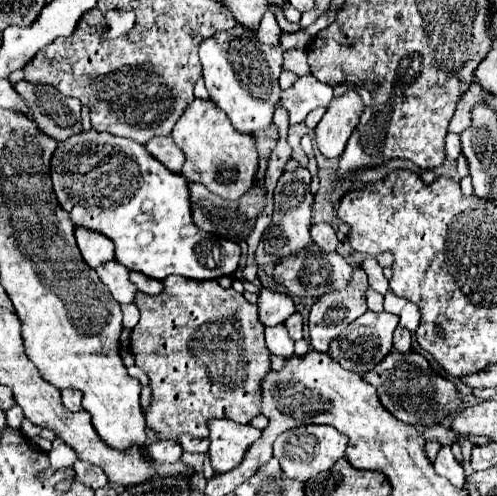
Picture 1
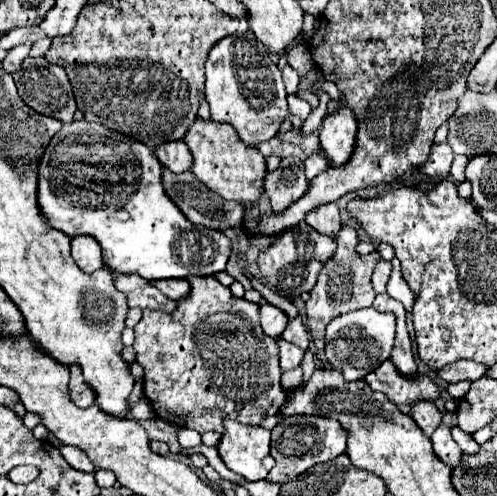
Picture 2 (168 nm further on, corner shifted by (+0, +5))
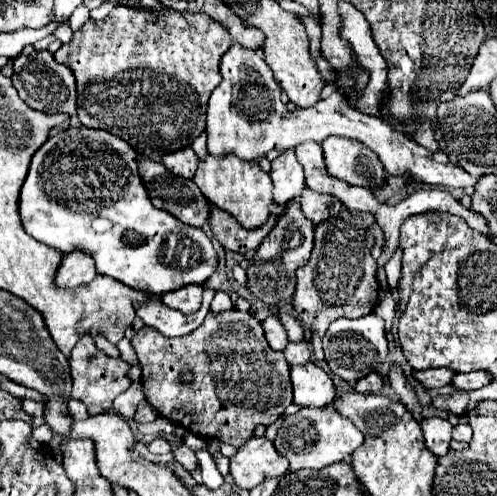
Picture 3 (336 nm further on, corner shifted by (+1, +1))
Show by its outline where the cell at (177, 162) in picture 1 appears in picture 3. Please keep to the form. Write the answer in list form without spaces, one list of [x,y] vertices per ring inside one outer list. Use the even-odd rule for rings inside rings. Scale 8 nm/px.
[[[181,148],[179,152],[171,152],[171,154],[165,154],[161,158],[161,162],[177,176],[181,178],[193,178],[195,176],[195,170],[197,170],[197,164],[199,164],[199,158],[197,154],[193,152],[193,148]]]

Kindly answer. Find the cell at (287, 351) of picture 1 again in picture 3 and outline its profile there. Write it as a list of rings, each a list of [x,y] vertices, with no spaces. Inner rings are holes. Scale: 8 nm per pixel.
[[[309,362],[307,366],[291,366],[293,394],[297,406],[307,408],[325,408],[335,398],[335,386],[329,374],[317,364]]]

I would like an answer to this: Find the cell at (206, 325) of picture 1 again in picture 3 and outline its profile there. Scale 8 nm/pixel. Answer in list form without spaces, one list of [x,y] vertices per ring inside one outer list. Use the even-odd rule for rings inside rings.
[[[209,312],[205,322],[197,328],[197,332],[191,332],[183,338],[165,338],[157,330],[145,326],[141,332],[133,336],[131,346],[137,352],[137,358],[143,366],[141,384],[145,400],[153,404],[161,416],[173,420],[173,424],[181,424],[187,432],[199,434],[203,438],[221,438],[225,444],[239,448],[241,444],[245,444],[245,440],[253,436],[255,426],[273,424],[293,402],[289,364],[283,352],[275,352],[269,348],[263,336],[261,322],[249,312]],[[187,368],[191,368],[195,374],[195,380],[191,384],[181,382],[181,372]]]

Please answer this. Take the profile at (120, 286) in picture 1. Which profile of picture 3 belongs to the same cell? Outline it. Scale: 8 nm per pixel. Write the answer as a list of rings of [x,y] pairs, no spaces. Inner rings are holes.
[[[209,290],[205,300],[203,300],[201,312],[195,312],[195,314],[181,314],[181,312],[165,306],[161,302],[161,298],[153,296],[149,304],[143,304],[143,306],[137,308],[137,316],[145,322],[145,326],[155,328],[157,332],[161,332],[167,338],[187,336],[189,332],[197,330],[201,326],[201,322],[205,320],[205,316],[209,312],[211,296],[213,296],[213,292]]]

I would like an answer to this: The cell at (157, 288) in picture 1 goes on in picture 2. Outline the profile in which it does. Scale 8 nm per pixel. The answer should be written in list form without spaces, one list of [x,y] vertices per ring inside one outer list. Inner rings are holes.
[[[154,280],[150,284],[154,284],[158,290],[162,290],[164,296],[168,296],[172,300],[188,296],[188,292],[190,292],[190,284],[186,280],[158,280],[158,282]]]

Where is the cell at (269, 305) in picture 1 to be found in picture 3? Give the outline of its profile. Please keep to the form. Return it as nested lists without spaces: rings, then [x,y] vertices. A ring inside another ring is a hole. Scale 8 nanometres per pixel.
[[[269,316],[265,322],[263,322],[263,330],[265,330],[265,338],[269,342],[269,346],[273,350],[279,350],[283,352],[285,350],[285,344],[289,344],[287,340],[287,330],[285,326],[279,322],[277,316]]]

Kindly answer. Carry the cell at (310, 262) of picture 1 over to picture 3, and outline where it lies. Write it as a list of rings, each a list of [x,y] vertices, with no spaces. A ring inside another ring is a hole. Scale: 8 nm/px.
[[[293,198],[289,204],[285,204],[283,214],[271,228],[269,236],[261,242],[255,256],[251,258],[247,266],[247,290],[261,300],[263,304],[279,304],[283,300],[289,300],[295,290],[295,270],[303,264],[307,264],[309,254],[313,250],[313,222],[305,220],[305,214],[301,212],[299,200]]]

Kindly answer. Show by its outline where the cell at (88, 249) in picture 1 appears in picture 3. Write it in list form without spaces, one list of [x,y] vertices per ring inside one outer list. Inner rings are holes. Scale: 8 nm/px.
[[[71,252],[65,254],[57,274],[55,274],[55,284],[59,288],[75,288],[85,282],[91,282],[97,276],[93,258],[85,252]]]

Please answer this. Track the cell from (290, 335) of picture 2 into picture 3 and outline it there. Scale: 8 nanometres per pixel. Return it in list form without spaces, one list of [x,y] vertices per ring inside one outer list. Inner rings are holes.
[[[289,342],[289,346],[285,348],[285,358],[291,366],[301,366],[307,364],[311,360],[311,350],[309,344],[303,342]]]

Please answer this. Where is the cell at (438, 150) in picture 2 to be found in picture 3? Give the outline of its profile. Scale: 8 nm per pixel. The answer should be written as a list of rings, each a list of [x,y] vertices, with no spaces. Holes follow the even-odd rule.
[[[231,44],[221,60],[221,76],[223,82],[213,90],[207,108],[205,132],[207,150],[211,156],[233,154],[245,162],[257,162],[257,158],[263,158],[273,148],[287,150],[307,140],[323,142],[329,136],[345,136],[369,146],[379,156],[389,174],[411,178],[413,182],[425,182],[445,188],[467,188],[475,186],[479,180],[475,176],[469,176],[469,172],[465,172],[463,168],[451,164],[445,152],[429,152],[427,148],[397,132],[385,120],[349,108],[341,92],[333,92],[329,98],[319,100],[307,110],[289,112],[281,102],[281,86],[273,78],[273,70],[265,64],[261,52]]]

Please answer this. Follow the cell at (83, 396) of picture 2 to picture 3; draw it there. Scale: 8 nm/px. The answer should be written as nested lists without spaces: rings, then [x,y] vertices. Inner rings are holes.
[[[83,336],[75,344],[69,358],[69,366],[71,366],[71,378],[73,378],[73,398],[81,400],[87,406],[89,414],[107,412],[113,400],[131,386],[129,364],[123,362],[121,358],[109,358],[105,352],[97,350],[91,336]]]

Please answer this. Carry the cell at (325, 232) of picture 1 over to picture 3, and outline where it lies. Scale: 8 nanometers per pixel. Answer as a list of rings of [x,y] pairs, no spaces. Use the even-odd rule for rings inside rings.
[[[305,186],[303,194],[301,194],[301,208],[303,208],[303,214],[313,224],[319,224],[319,222],[327,220],[329,216],[337,216],[341,210],[341,202],[329,194],[313,192],[311,188]]]

